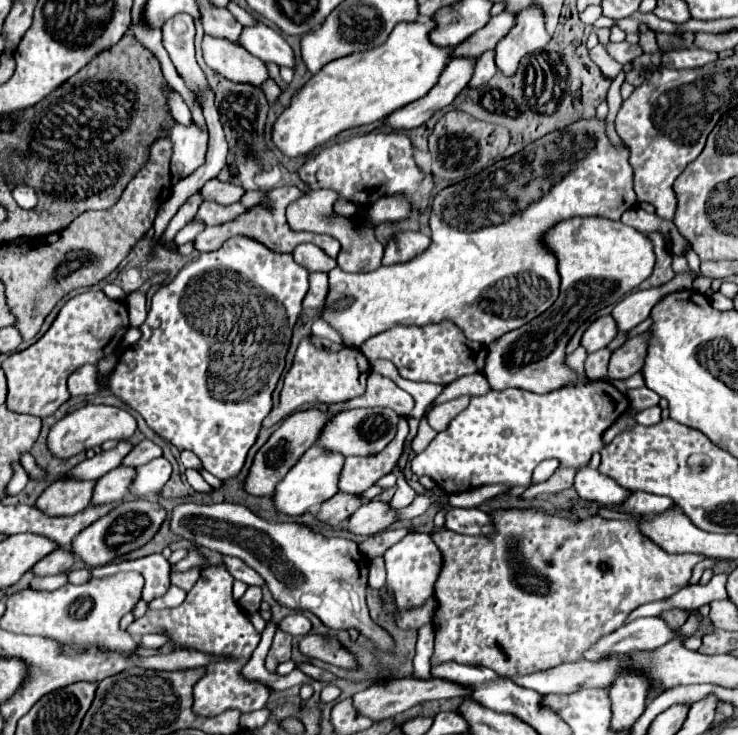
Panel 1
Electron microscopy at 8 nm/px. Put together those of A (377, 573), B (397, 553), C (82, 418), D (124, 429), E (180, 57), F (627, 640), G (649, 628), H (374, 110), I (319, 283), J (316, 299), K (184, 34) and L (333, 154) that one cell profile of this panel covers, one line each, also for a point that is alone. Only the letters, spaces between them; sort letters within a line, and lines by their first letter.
A
B
C D
E K
F G
H
I J
L

